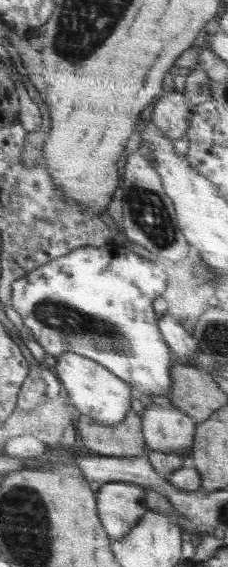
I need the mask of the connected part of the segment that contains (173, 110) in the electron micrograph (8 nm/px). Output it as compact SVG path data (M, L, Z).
M174 88L171 95L162 96L154 106L151 121L172 143L181 139L189 129L189 119L195 106L185 94Z

